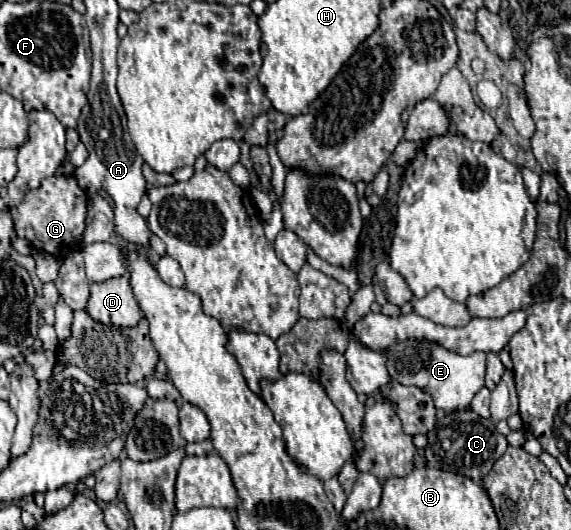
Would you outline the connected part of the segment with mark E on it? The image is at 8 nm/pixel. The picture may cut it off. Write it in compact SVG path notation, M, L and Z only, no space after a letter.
M405 340L405 342L395 342L391 344L385 352L387 356L387 370L389 376L403 384L403 386L417 386L425 390L433 398L433 404L437 410L461 410L467 408L475 396L485 384L485 354L475 352L469 356L455 354L447 348L443 348L437 342L427 342L427 340Z

